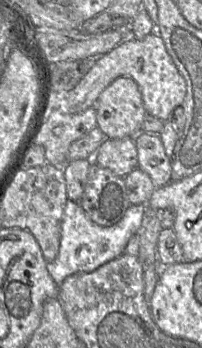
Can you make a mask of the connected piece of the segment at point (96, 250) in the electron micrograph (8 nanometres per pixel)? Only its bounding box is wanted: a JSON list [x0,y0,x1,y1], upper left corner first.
[46,199,146,287]

